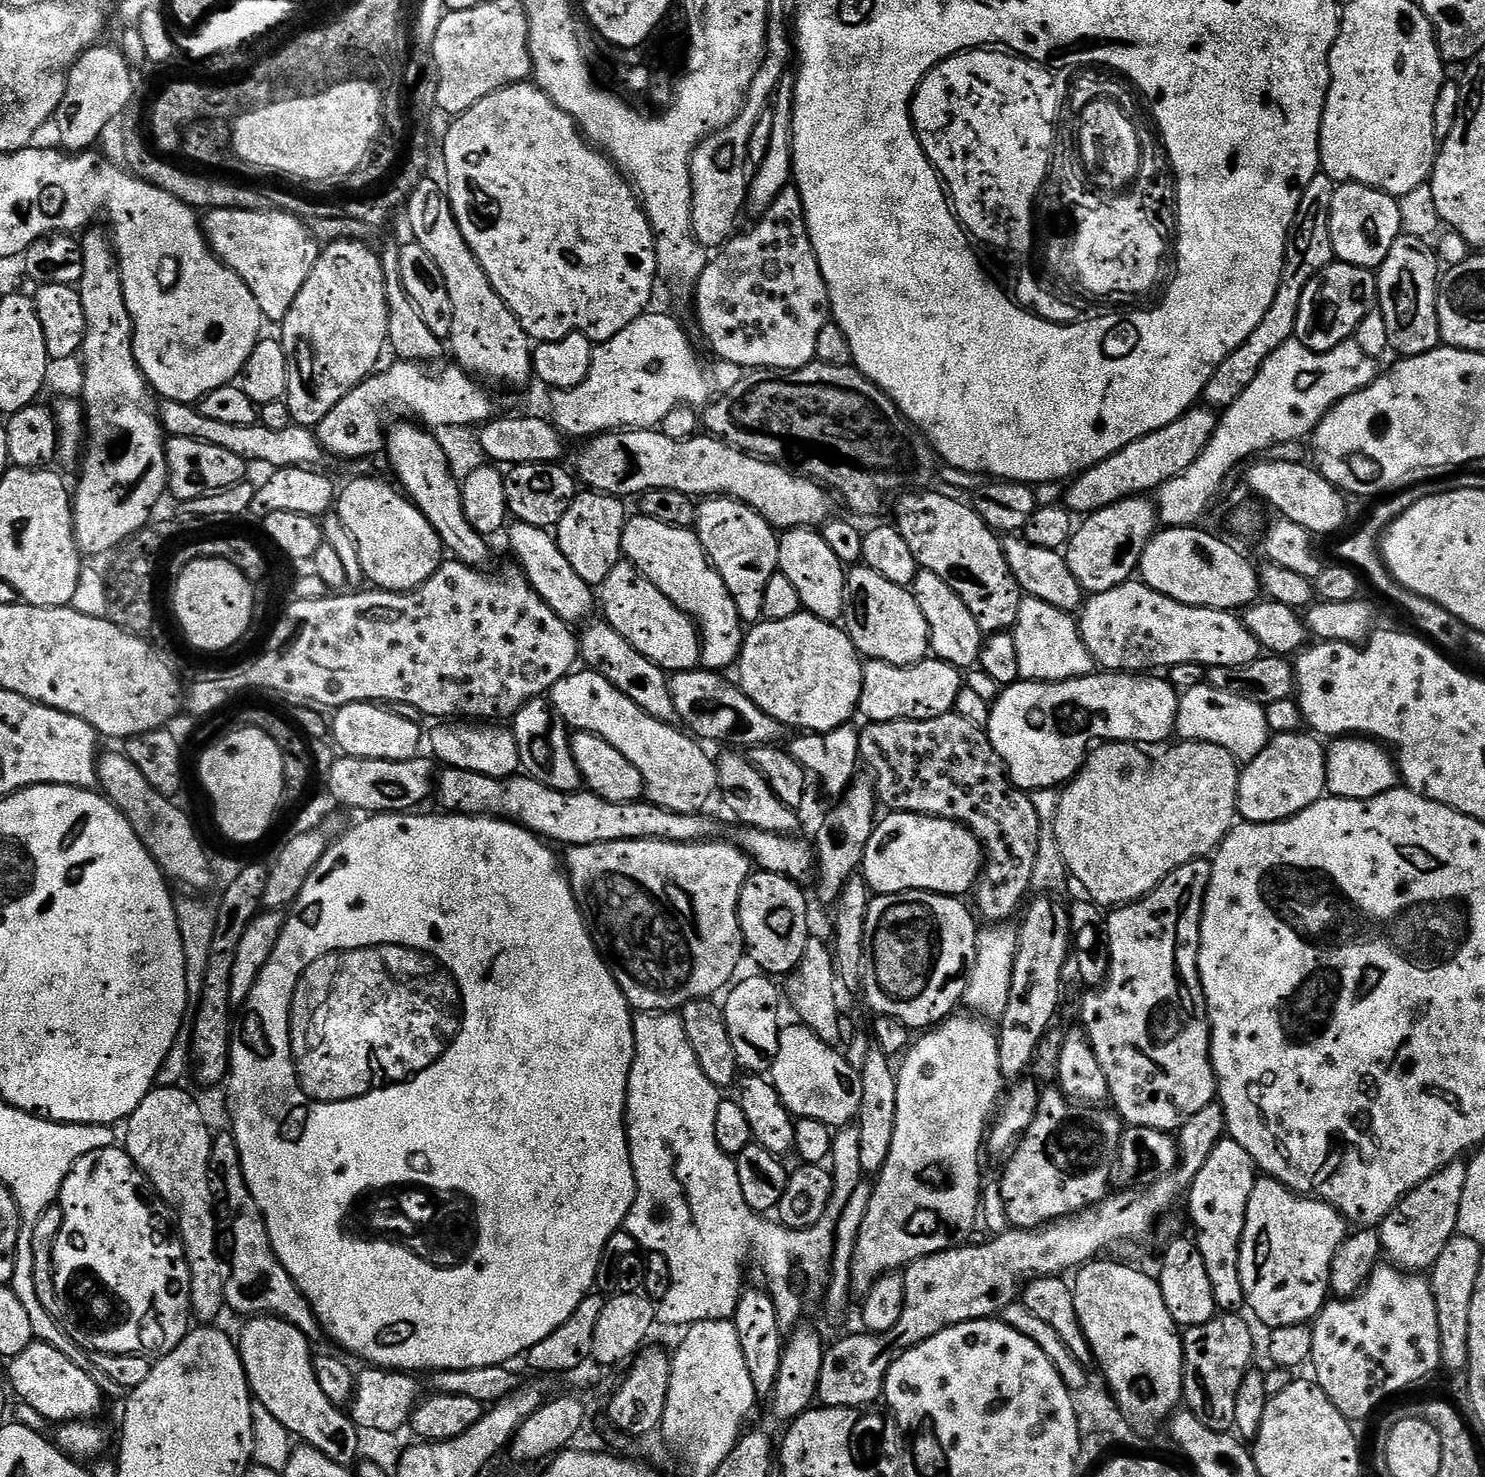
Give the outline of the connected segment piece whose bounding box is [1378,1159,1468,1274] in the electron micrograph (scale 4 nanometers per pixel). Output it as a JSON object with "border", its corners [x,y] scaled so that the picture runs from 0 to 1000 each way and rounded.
{"border":[[[985,785],[975,788],[973,791],[966,794],[960,800],[958,800],[952,806],[947,807],[941,814],[941,817],[928,830],[931,847],[935,849],[939,858],[949,863],[961,862],[968,854],[971,846],[974,846],[974,841],[981,836],[982,817],[985,817],[985,806],[987,803],[989,789]]]}

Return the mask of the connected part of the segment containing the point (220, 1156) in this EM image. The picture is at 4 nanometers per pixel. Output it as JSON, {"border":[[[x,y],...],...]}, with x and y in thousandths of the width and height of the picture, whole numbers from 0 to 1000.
{"border":[[[156,768],[146,768],[143,773],[143,794],[151,804],[151,816],[147,816],[147,823],[149,831],[154,833],[154,842],[156,844],[156,854],[153,854],[151,865],[151,882],[164,892],[170,891],[187,891],[203,900],[208,908],[216,907],[215,893],[211,890],[209,882],[201,873],[198,865],[190,857],[185,844],[182,841],[178,823],[175,821],[171,808],[168,808],[163,792],[159,770]]]}

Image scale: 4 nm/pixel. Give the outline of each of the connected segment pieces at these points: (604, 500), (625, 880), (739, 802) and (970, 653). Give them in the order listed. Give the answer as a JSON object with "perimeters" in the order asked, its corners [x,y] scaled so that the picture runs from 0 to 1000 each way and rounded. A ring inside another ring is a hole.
{"perimeters":[[[[393,332],[387,337],[384,345],[381,345],[381,348],[378,348],[378,351],[374,355],[373,362],[376,367],[376,372],[378,372],[378,375],[381,375],[381,381],[384,381],[385,385],[389,388],[389,391],[392,391],[392,394],[403,397],[407,395],[408,389],[411,389],[411,386],[413,386],[413,383],[418,381],[419,362],[422,354],[420,341],[421,339],[418,336],[409,336],[407,333]]],[[[482,568],[467,569],[465,571],[453,569],[420,569],[419,570],[385,573],[382,575],[381,592],[383,597],[385,598],[385,605],[388,607],[389,612],[396,619],[395,624],[397,629],[399,630],[399,637],[412,657],[412,661],[416,665],[419,673],[429,686],[455,685],[468,677],[481,675],[483,674],[481,672],[486,671],[486,672],[487,672],[494,666],[494,661],[496,660],[496,659],[495,659],[496,655],[498,654],[498,649],[502,649],[501,633],[498,629],[498,606],[500,600],[507,590],[508,585],[500,574],[495,571],[490,571],[488,569]]],[[[488,508],[482,515],[484,521],[484,536],[488,536],[488,544],[499,555],[501,561],[510,561],[514,563],[521,563],[525,566],[533,566],[538,564],[539,555],[537,548],[531,547],[521,538],[521,535],[516,529],[516,527],[503,511],[496,508]],[[501,511],[501,512],[498,512]]],[[[622,385],[617,388],[614,401],[625,422],[627,442],[631,446],[640,448],[645,453],[655,453],[659,449],[663,429],[657,421],[653,412],[645,405],[645,402],[632,389]]]]}

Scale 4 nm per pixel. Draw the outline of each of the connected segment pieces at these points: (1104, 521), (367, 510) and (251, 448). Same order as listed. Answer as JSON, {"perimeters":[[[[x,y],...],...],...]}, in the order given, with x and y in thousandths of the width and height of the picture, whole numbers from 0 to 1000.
{"perimeters":[[[[761,336],[752,341],[735,347],[730,355],[725,357],[718,372],[718,378],[723,391],[731,401],[750,399],[766,389],[772,370],[780,360],[780,345],[775,338]]],[[[245,322],[243,325],[237,325],[228,331],[225,342],[226,349],[228,349],[230,356],[236,359],[241,370],[241,381],[245,387],[245,393],[248,396],[260,401],[277,401],[296,385],[300,376],[300,372],[297,368],[292,356],[283,347],[271,332],[264,331],[259,325],[250,325]]],[[[116,271],[110,271],[107,274],[106,281],[111,293],[114,296],[122,295],[133,299],[139,299],[141,302],[149,302],[149,305],[155,305],[155,307],[160,307],[168,315],[181,314],[181,318],[187,317],[210,317],[215,316],[220,311],[218,303],[209,290],[197,288],[193,291],[179,291],[174,286],[168,288],[154,288],[152,286],[147,286],[145,283],[139,283],[134,276]]]]}

